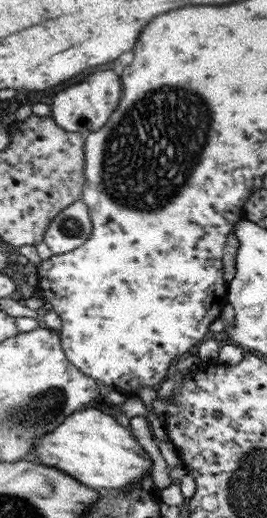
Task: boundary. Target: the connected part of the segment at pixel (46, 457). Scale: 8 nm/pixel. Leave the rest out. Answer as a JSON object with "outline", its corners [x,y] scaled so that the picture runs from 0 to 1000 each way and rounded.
{"outline":[[[363,788],[255,801],[191,844],[161,844],[146,859],[124,859],[120,873],[142,878],[146,894],[191,894],[348,944],[464,944],[476,936],[524,936],[551,921],[566,925],[566,880],[521,861],[483,828]]]}

